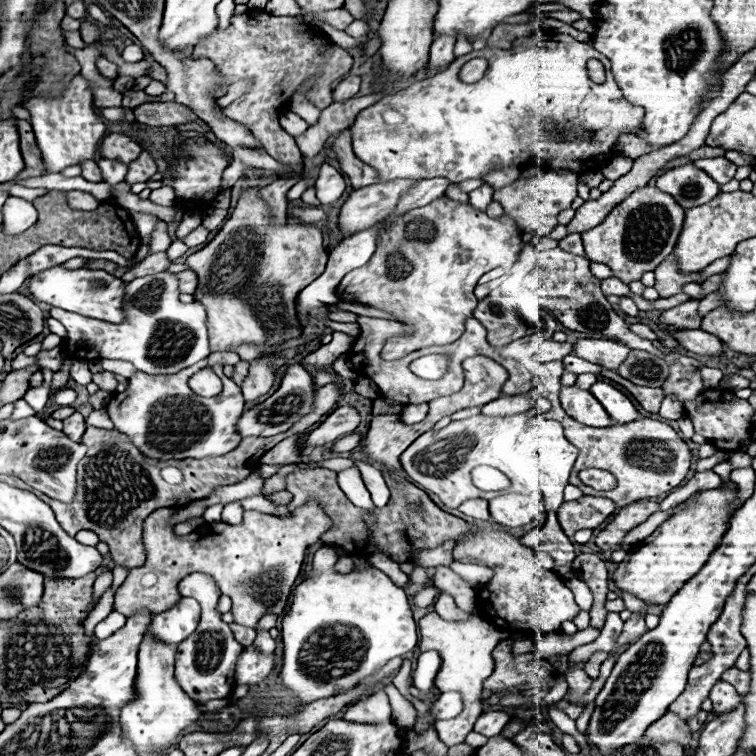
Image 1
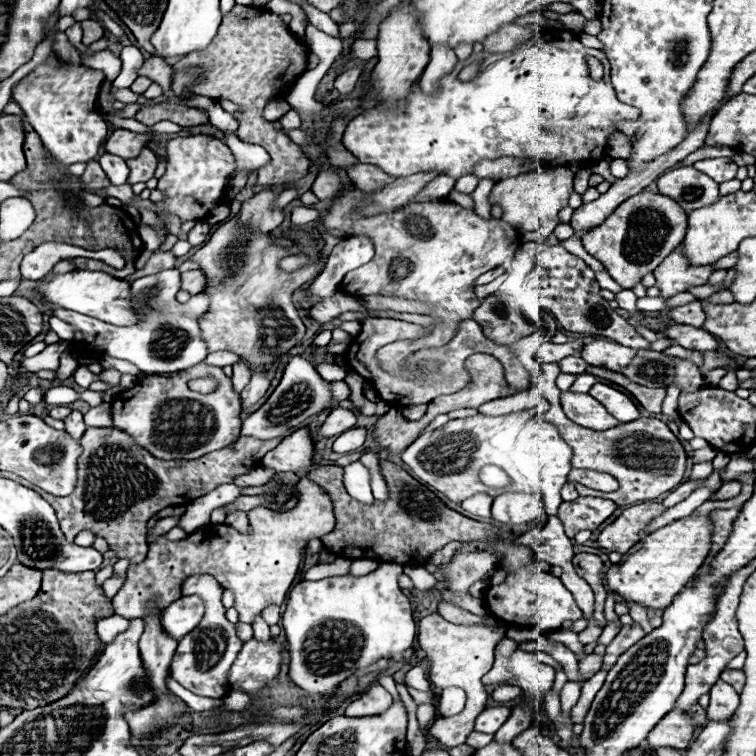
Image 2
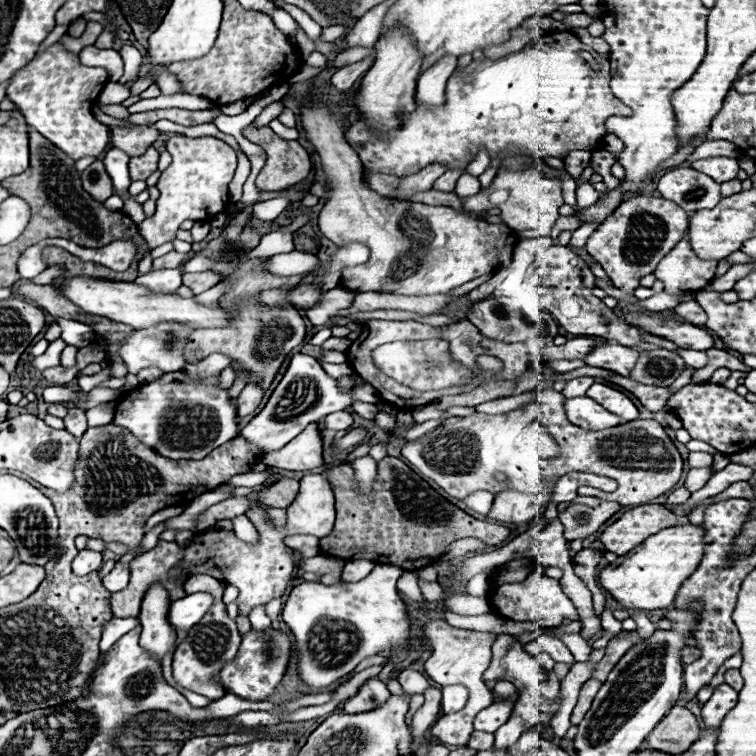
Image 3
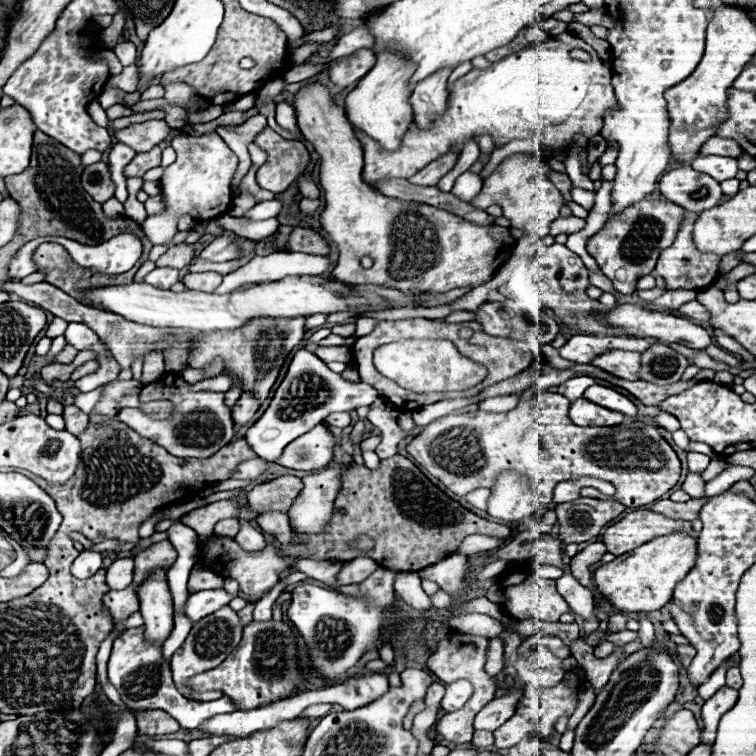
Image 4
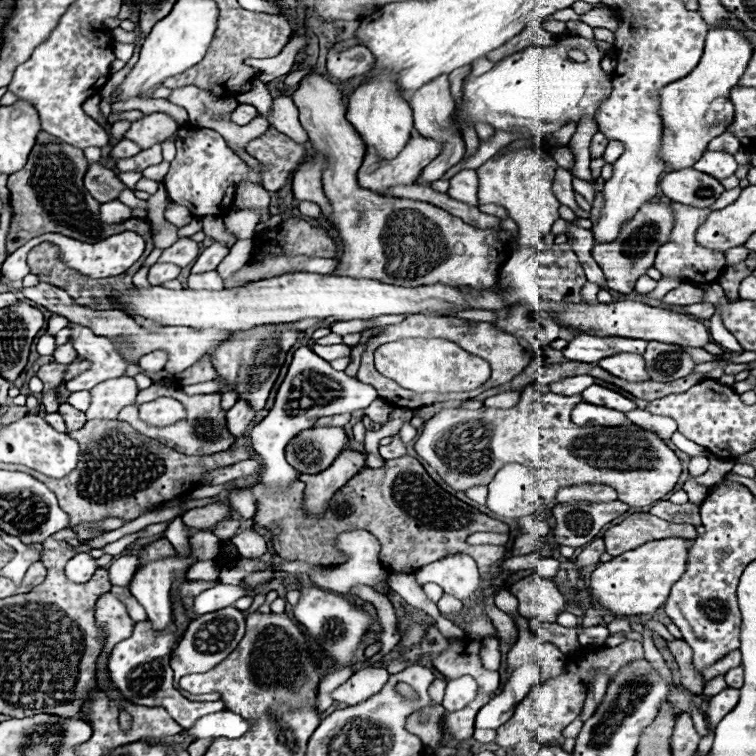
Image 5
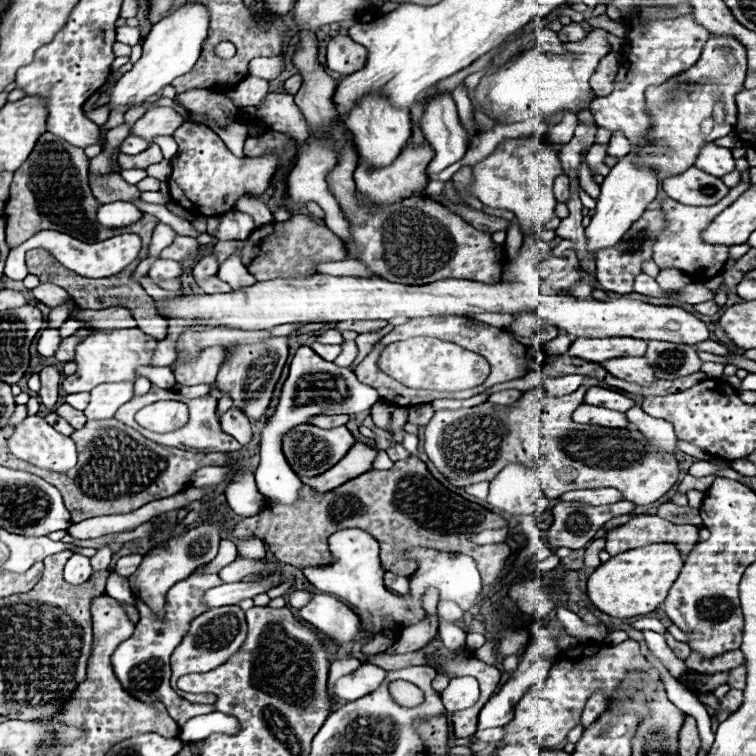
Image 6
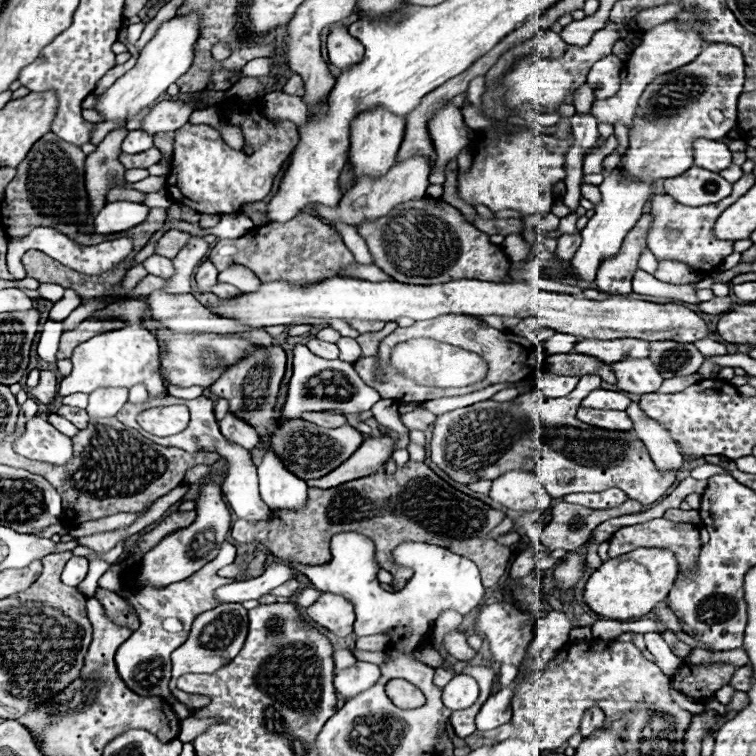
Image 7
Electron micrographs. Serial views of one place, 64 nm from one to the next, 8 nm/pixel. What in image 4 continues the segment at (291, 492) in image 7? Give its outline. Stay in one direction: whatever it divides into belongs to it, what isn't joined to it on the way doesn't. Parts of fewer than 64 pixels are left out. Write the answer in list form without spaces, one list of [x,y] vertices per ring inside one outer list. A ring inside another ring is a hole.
[[[298,350],[290,362],[288,374],[274,392],[274,398],[266,412],[246,430],[244,438],[250,448],[264,460],[276,460],[284,446],[296,436],[308,432],[312,426],[320,424],[332,412],[350,412],[358,406],[370,406],[380,394],[370,384],[346,382],[340,374],[328,370],[328,366],[312,352]]]

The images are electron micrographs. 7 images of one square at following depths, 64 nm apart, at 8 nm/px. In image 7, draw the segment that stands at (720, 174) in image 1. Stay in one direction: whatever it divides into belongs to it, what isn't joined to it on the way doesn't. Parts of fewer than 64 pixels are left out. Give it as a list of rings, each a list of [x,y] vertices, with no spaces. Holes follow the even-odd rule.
[[[698,140],[694,144],[694,164],[710,172],[722,172],[732,164],[732,152],[718,140]]]

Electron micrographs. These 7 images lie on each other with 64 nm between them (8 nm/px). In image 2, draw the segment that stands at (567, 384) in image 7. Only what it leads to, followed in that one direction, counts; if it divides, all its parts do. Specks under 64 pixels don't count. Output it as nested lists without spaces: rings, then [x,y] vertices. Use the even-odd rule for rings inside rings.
[[[580,374],[578,378],[576,378],[576,382],[572,384],[572,392],[576,390],[576,392],[588,392],[590,388],[592,388],[592,384],[596,382],[596,376],[592,376],[592,374]]]

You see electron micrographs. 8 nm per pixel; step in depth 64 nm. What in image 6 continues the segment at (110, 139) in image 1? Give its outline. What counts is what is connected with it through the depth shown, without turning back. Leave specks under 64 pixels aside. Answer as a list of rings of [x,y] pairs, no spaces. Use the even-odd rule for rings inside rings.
[[[150,108],[136,124],[132,126],[132,134],[144,138],[146,142],[154,142],[156,136],[172,136],[178,126],[184,124],[184,118],[176,114],[172,108]]]

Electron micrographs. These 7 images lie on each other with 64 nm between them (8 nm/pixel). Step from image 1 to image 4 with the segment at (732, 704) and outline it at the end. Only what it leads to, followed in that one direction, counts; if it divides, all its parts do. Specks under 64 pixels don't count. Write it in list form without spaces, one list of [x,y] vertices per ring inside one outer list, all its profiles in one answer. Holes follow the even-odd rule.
[[[722,686],[710,700],[704,702],[702,706],[702,722],[704,722],[704,730],[702,730],[702,742],[712,744],[716,738],[716,728],[720,718],[734,708],[738,700],[738,690],[732,690],[728,686]]]

